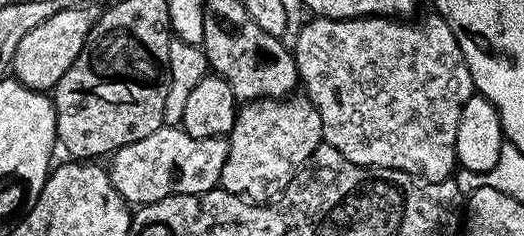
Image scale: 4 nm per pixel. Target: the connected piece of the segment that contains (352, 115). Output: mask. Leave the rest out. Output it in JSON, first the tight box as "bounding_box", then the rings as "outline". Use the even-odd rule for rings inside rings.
{"bounding_box":[297,16,473,177],"outline":[[[316,16],[315,21],[311,21],[303,29],[303,34],[299,37],[299,53],[297,49],[297,61],[303,64],[303,69],[306,80],[309,82],[309,88],[313,94],[314,100],[317,102],[317,108],[321,114],[321,129],[324,134],[335,144],[339,145],[345,151],[349,151],[351,154],[357,157],[368,157],[374,161],[388,161],[394,165],[403,165],[406,169],[412,169],[418,173],[424,173],[427,177],[445,177],[448,176],[455,168],[455,158],[457,156],[457,150],[459,149],[459,140],[457,139],[457,127],[461,125],[461,111],[465,107],[465,99],[469,99],[473,95],[473,86],[471,83],[471,76],[469,75],[469,67],[465,63],[465,55],[461,55],[461,47],[455,42],[454,37],[450,32],[442,31],[436,37],[418,37],[411,29],[406,29],[403,23],[400,23],[395,19],[348,19],[345,17],[321,17]]]}

